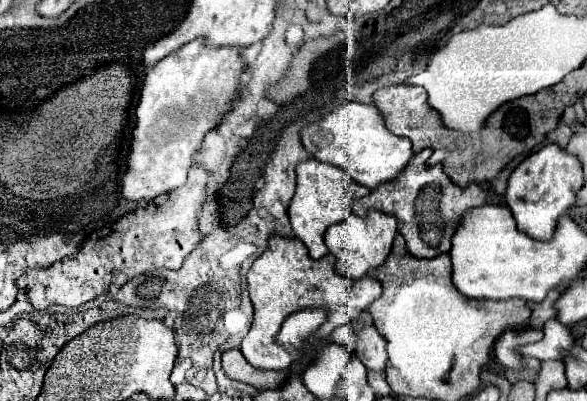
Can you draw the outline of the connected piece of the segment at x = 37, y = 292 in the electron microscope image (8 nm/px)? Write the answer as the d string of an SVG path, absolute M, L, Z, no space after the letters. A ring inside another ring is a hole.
M193 167L183 187L155 197L143 209L121 217L109 229L101 231L101 235L91 233L77 257L61 259L53 267L37 273L27 273L17 281L19 289L27 289L29 301L39 311L49 305L79 307L95 299L99 293L107 293L111 285L121 287L137 275L151 273L155 269L179 269L183 259L205 237L199 229L199 213L207 203L207 179L209 175L205 169ZM123 231L129 235L121 235Z

